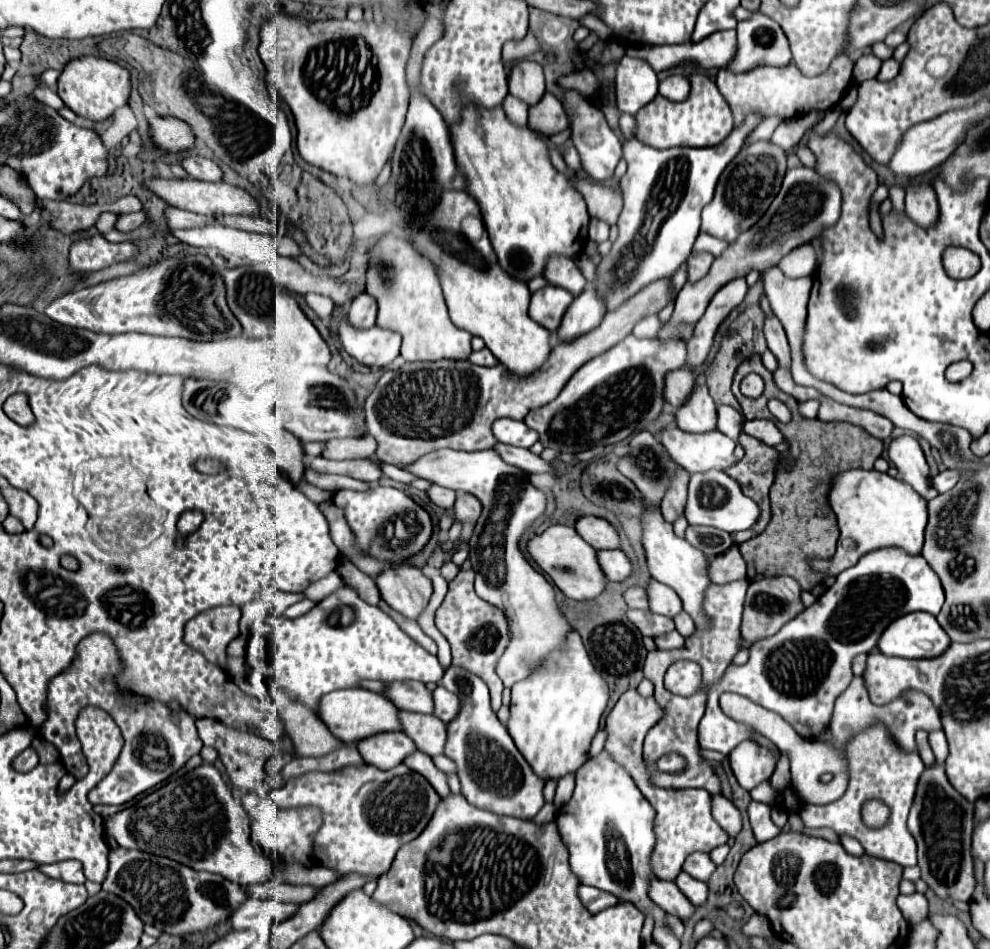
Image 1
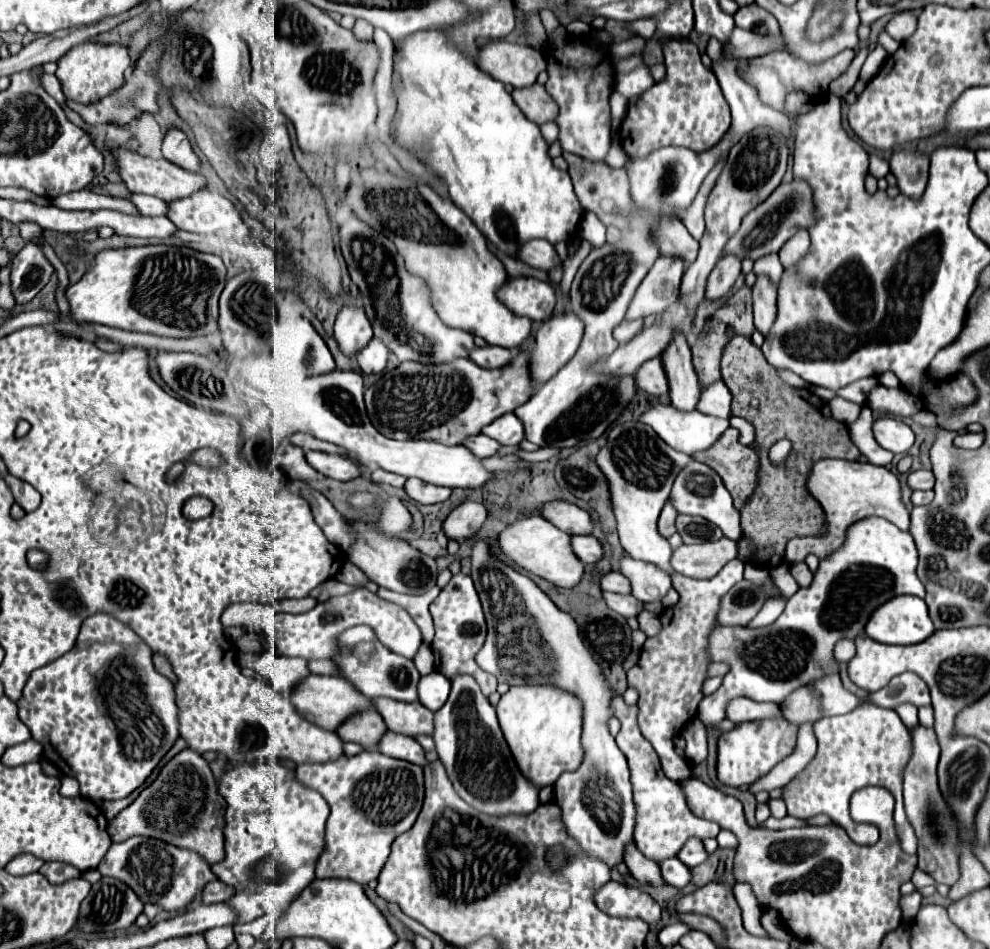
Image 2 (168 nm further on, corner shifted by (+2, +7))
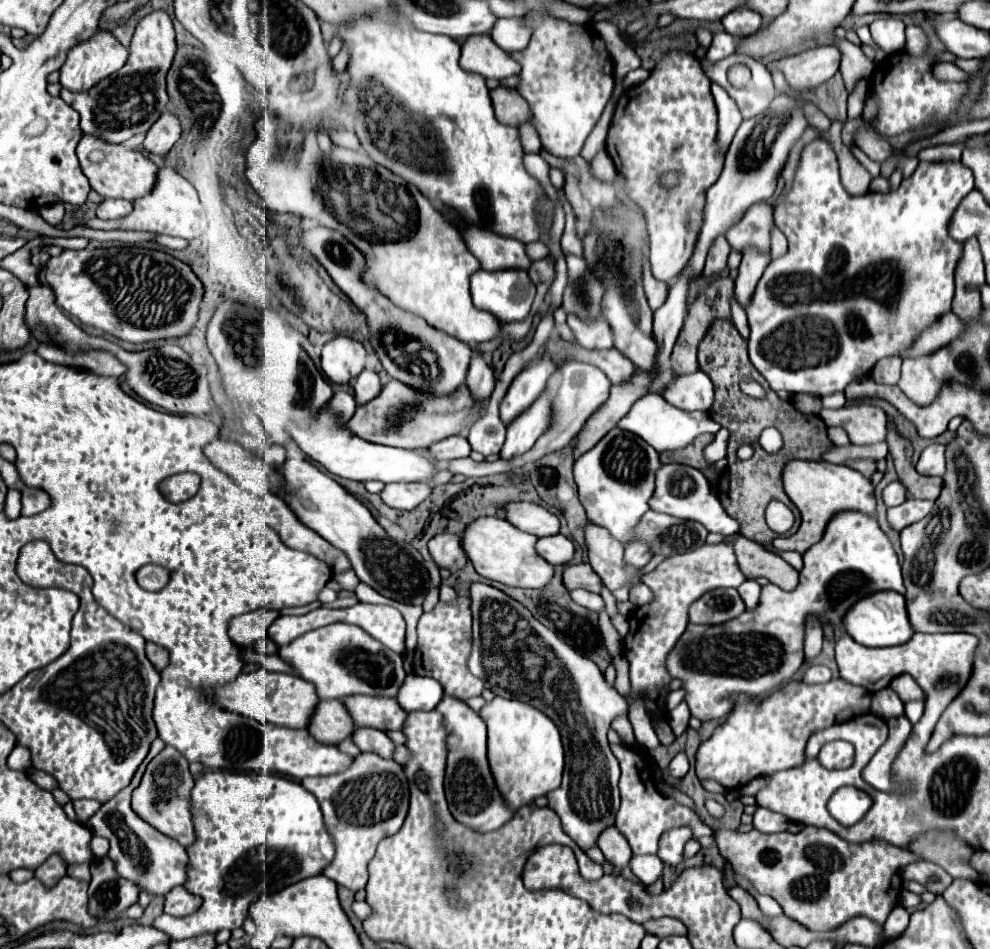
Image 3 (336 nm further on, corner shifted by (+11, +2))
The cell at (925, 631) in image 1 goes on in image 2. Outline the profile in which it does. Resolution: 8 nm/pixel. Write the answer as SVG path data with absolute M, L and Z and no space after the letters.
M897 595L885 607L873 611L873 619L865 625L867 637L889 645L913 645L925 641L935 631L927 605L913 595Z

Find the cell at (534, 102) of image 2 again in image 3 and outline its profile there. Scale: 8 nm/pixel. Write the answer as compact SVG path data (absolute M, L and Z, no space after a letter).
M498 86L496 90L490 92L490 96L492 96L496 118L500 122L520 126L532 118L532 110L528 108L528 102L520 96L516 88Z

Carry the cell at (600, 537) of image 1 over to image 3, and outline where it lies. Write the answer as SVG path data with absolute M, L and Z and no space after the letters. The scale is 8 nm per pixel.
M514 502L506 504L506 520L516 524L516 528L536 534L536 536L554 536L560 532L560 520L556 514L546 510L544 506L532 502Z

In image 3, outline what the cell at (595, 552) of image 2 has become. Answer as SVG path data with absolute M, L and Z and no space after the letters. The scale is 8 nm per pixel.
M562 534L540 538L536 548L540 548L540 556L554 566L566 566L574 558L574 542Z

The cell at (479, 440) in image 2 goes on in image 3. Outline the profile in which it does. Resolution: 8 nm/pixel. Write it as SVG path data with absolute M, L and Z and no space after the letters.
M450 436L448 440L432 444L430 452L434 454L436 460L456 460L456 458L468 458L472 446L464 436Z

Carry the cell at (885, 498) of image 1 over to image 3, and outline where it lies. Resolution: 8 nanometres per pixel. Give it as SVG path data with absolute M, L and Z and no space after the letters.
M792 460L784 470L784 490L788 498L794 500L796 508L802 514L802 524L798 532L790 538L776 538L772 546L776 550L794 550L804 554L810 546L822 540L822 534L832 520L834 514L844 510L862 512L866 516L876 518L876 498L874 498L874 484L862 476L860 472L848 466L836 466L830 462L814 462L814 460Z

